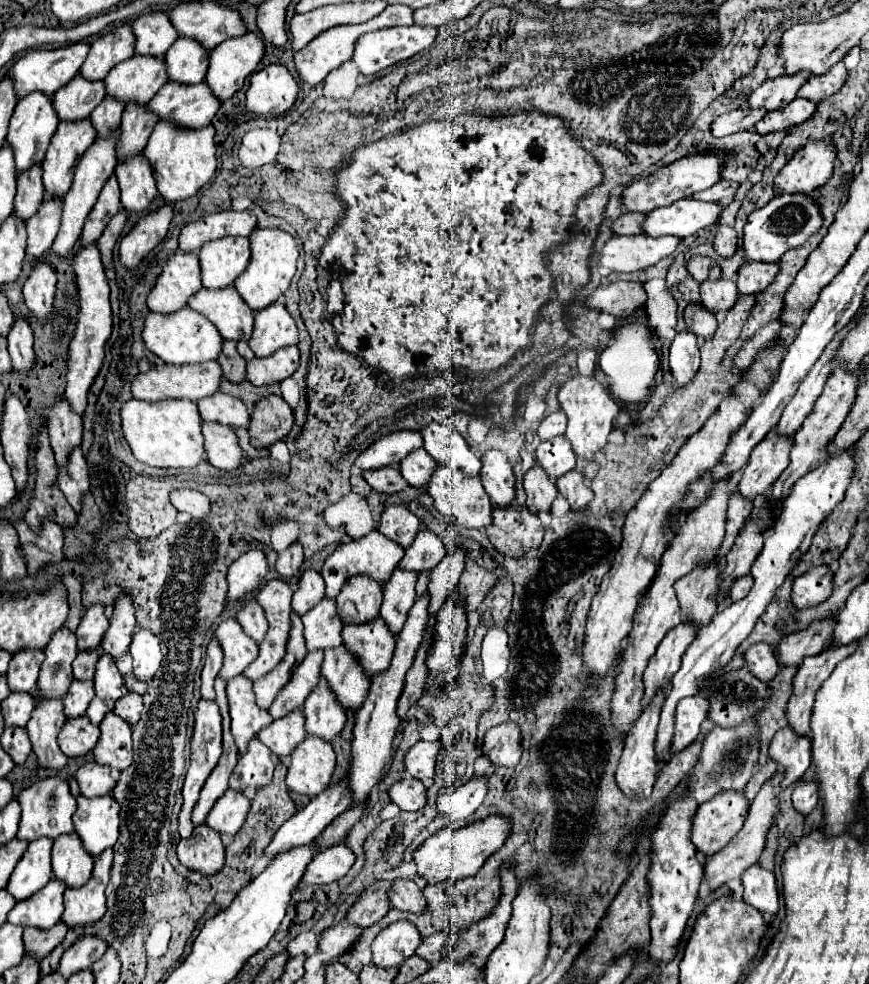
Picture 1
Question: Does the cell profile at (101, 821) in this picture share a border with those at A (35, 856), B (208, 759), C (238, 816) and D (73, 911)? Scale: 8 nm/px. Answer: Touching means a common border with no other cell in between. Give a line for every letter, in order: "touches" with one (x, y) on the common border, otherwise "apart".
A: apart
B: apart
C: apart
D: touches (103, 850)

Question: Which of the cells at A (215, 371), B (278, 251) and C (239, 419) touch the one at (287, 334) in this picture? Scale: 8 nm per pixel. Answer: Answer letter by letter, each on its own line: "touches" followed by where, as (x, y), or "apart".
A: apart
B: touches (268, 305)
C: apart

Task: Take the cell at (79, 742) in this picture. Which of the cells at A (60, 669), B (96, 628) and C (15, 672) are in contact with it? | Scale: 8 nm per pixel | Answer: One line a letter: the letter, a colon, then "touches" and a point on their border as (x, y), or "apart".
A: apart
B: apart
C: apart

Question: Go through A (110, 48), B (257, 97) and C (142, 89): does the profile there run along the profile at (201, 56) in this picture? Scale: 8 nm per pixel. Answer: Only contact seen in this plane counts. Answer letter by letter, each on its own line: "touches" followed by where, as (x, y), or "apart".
A: apart
B: apart
C: touches (166, 67)

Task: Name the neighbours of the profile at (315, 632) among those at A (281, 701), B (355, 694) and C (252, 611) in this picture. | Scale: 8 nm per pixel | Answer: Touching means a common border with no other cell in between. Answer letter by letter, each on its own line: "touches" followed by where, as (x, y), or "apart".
A: touches (314, 649)
B: touches (333, 646)
C: apart

